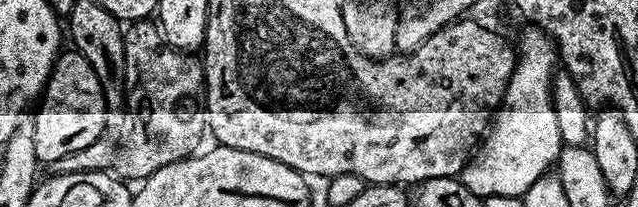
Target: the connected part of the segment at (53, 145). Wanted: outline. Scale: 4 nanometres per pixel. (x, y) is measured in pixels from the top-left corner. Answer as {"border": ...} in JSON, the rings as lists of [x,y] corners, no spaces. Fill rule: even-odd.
{"border":[[[75,49],[62,50],[53,63],[49,80],[45,82],[43,98],[36,111],[37,115],[32,116],[32,121],[38,164],[51,165],[71,153],[87,149],[87,145],[102,138],[104,131],[101,130],[105,127],[107,114],[105,93],[87,57],[83,57]]]}

